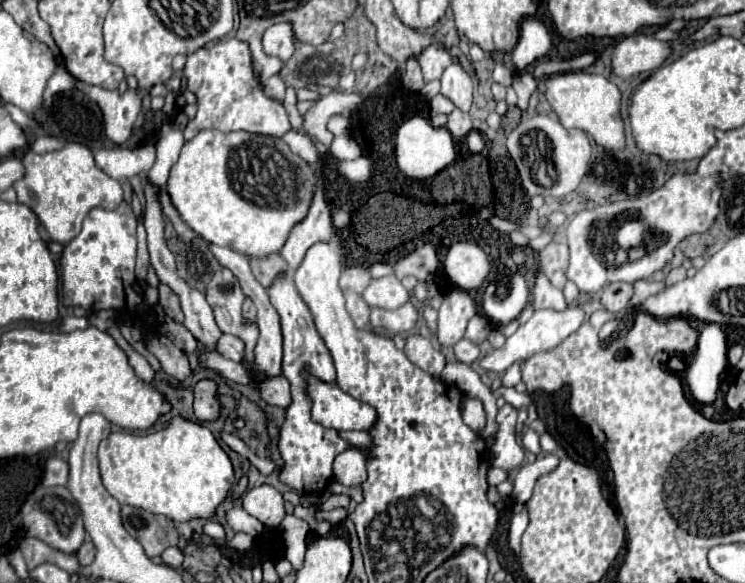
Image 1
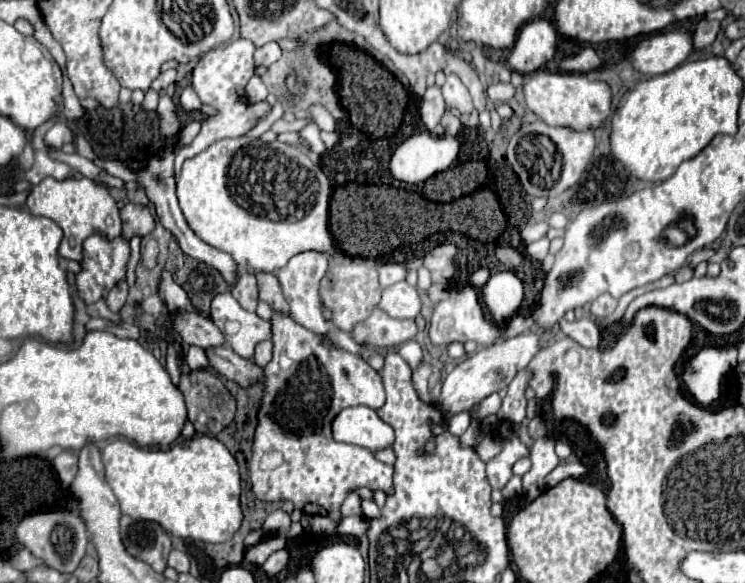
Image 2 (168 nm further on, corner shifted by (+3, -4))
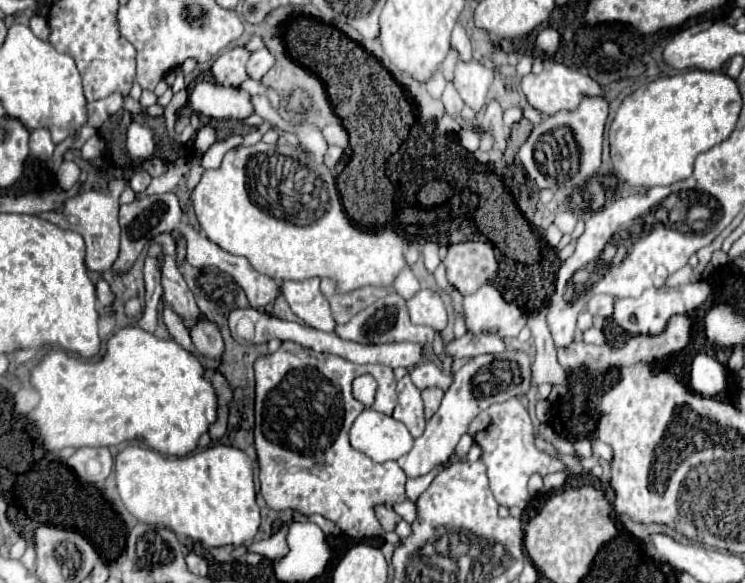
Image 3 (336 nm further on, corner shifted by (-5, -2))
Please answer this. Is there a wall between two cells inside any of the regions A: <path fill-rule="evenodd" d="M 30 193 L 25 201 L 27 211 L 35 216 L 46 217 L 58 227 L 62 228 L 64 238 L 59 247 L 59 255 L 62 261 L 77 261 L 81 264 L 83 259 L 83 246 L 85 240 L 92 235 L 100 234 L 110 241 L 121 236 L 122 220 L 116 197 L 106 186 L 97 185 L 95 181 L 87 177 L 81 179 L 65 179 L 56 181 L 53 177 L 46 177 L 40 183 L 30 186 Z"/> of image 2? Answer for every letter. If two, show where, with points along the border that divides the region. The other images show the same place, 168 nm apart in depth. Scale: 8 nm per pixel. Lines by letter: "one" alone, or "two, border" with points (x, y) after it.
A: one

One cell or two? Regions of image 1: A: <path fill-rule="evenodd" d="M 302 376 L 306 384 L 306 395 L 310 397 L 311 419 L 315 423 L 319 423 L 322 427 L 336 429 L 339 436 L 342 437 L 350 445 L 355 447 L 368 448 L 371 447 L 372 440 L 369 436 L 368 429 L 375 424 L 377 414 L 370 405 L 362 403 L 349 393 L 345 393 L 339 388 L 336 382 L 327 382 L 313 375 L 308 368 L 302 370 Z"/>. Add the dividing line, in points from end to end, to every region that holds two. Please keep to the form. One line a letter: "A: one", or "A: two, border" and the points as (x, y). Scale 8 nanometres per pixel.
A: two, border (367, 431), (351, 429), (339, 432)

